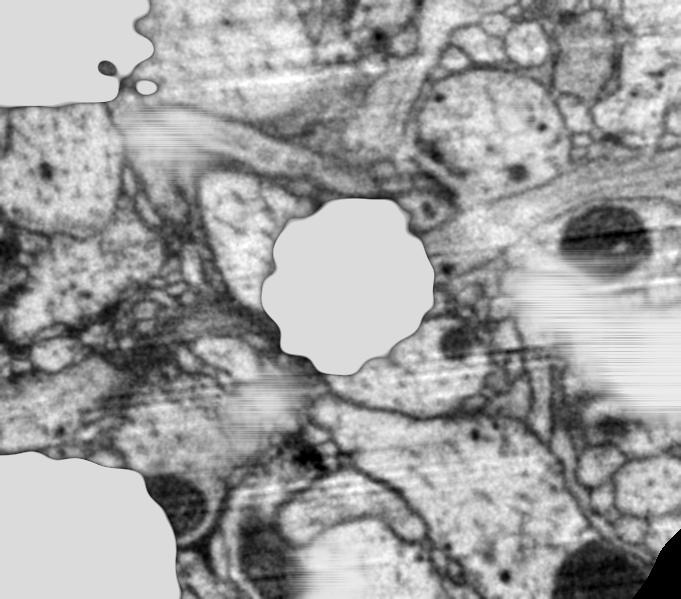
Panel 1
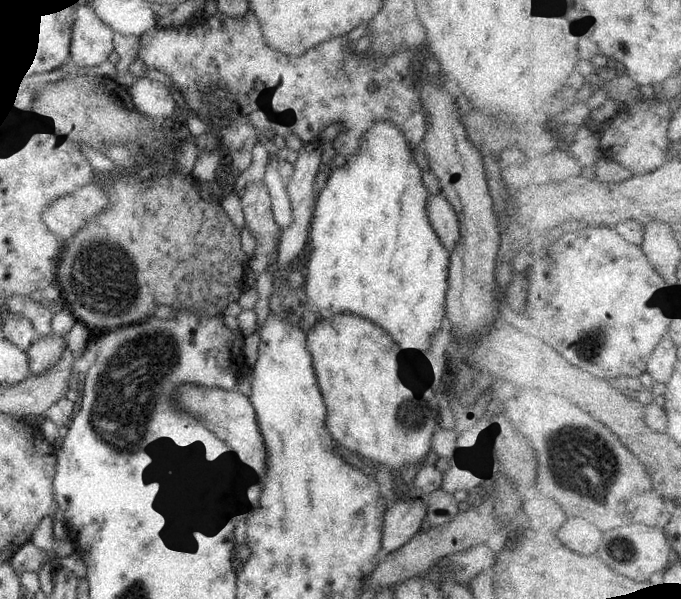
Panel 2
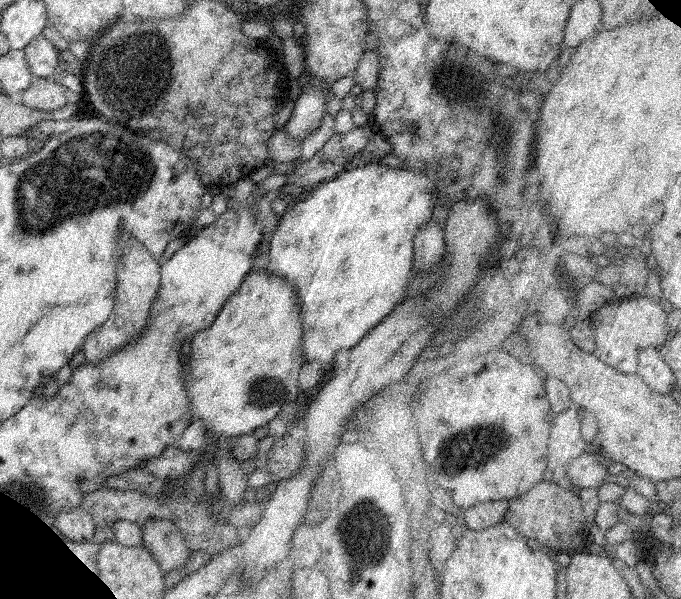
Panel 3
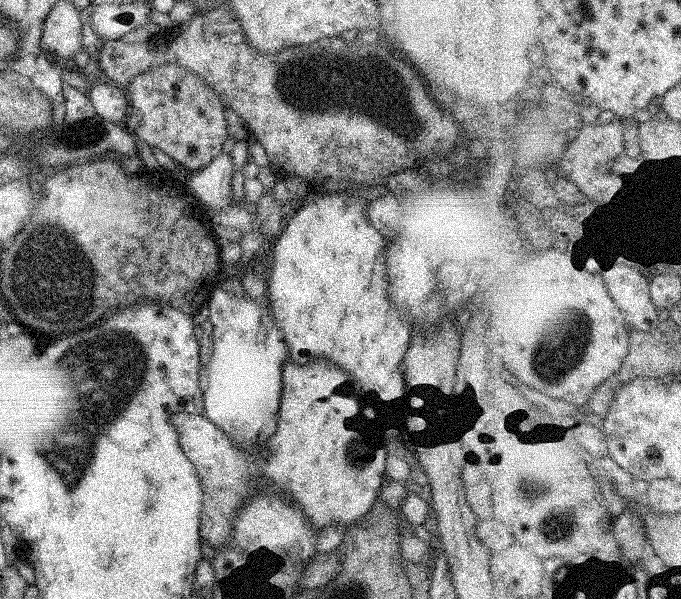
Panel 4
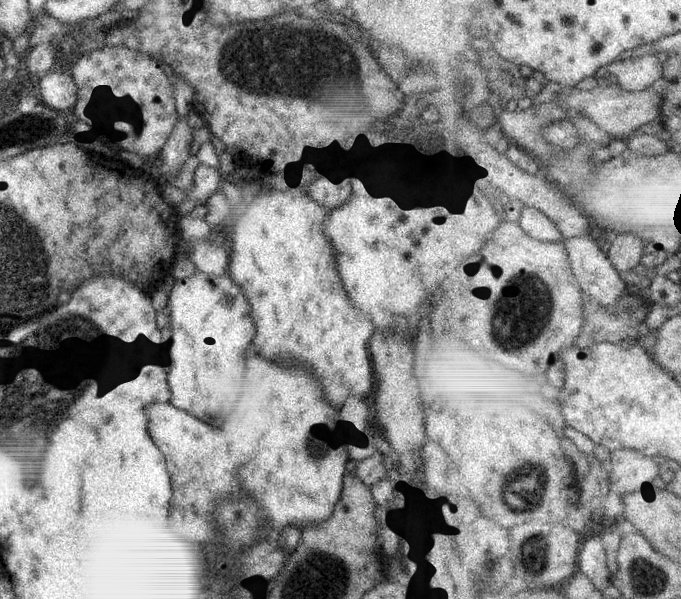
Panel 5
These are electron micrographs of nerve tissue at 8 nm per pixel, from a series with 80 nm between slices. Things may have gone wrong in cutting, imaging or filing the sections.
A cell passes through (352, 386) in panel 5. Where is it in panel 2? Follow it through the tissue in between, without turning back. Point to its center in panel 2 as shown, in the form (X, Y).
(373, 254)

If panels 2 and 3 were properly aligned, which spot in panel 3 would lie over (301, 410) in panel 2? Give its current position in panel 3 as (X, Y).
(192, 310)

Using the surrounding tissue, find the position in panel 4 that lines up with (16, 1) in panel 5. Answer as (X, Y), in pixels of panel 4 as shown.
(69, 9)

